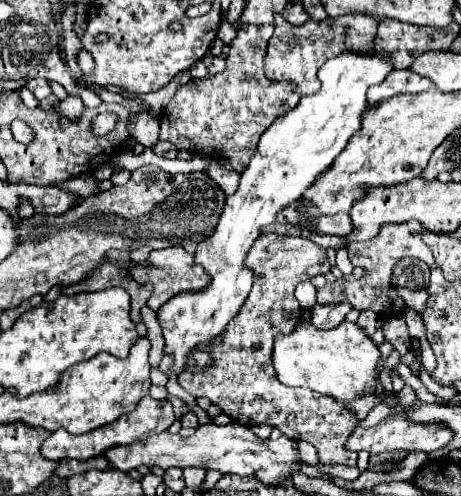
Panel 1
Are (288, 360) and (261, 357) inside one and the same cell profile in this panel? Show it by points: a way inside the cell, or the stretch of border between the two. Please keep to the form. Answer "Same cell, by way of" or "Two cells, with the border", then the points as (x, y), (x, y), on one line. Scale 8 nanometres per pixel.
Two cells, with the border (290, 333), (277, 335), (277, 338), (273, 341), (272, 362), (277, 379), (283, 385), (297, 387)

